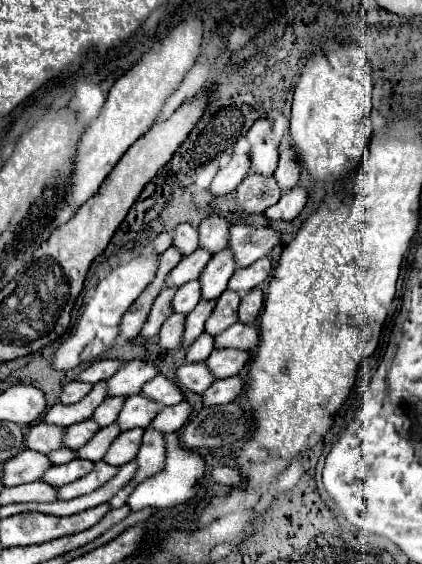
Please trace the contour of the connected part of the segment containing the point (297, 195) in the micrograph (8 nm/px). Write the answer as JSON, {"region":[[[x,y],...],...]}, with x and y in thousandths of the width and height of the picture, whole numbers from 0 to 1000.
{"region":[[[697,333],[692,340],[668,344],[668,351],[659,355],[659,362],[649,362],[645,369],[635,369],[626,376],[626,383],[635,390],[673,390],[673,394],[692,394],[697,387],[706,387],[706,379],[716,376],[716,369],[725,365],[725,337],[720,333]]]}

